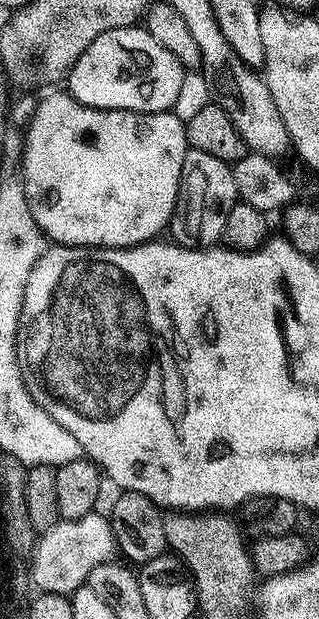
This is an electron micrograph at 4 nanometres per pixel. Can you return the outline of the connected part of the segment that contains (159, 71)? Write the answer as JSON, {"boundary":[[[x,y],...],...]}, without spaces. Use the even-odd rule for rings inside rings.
{"boundary":[[[142,26],[101,33],[65,76],[66,90],[86,107],[118,111],[171,111],[180,92],[185,68],[169,49],[157,45]]]}

